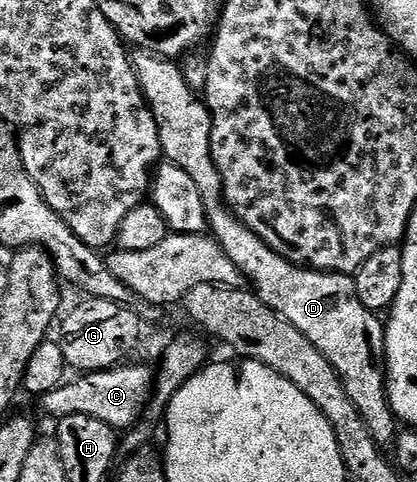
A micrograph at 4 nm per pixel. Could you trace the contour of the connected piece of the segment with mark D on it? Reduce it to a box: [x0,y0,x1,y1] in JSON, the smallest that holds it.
[132,50,399,449]

